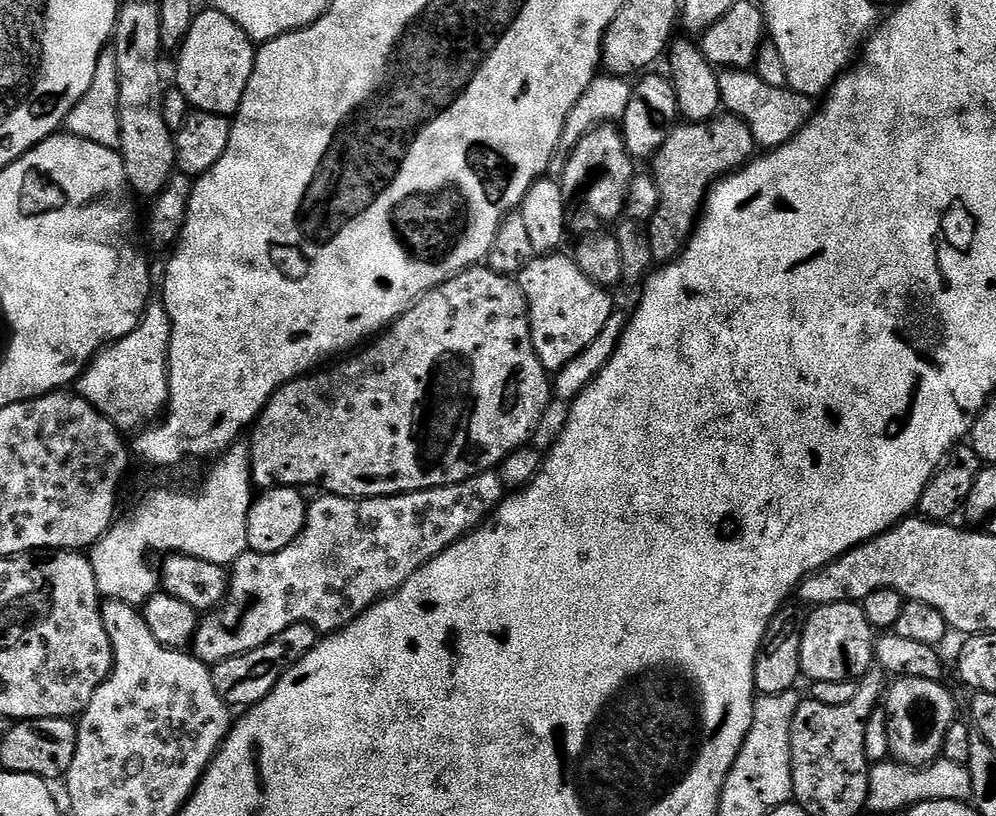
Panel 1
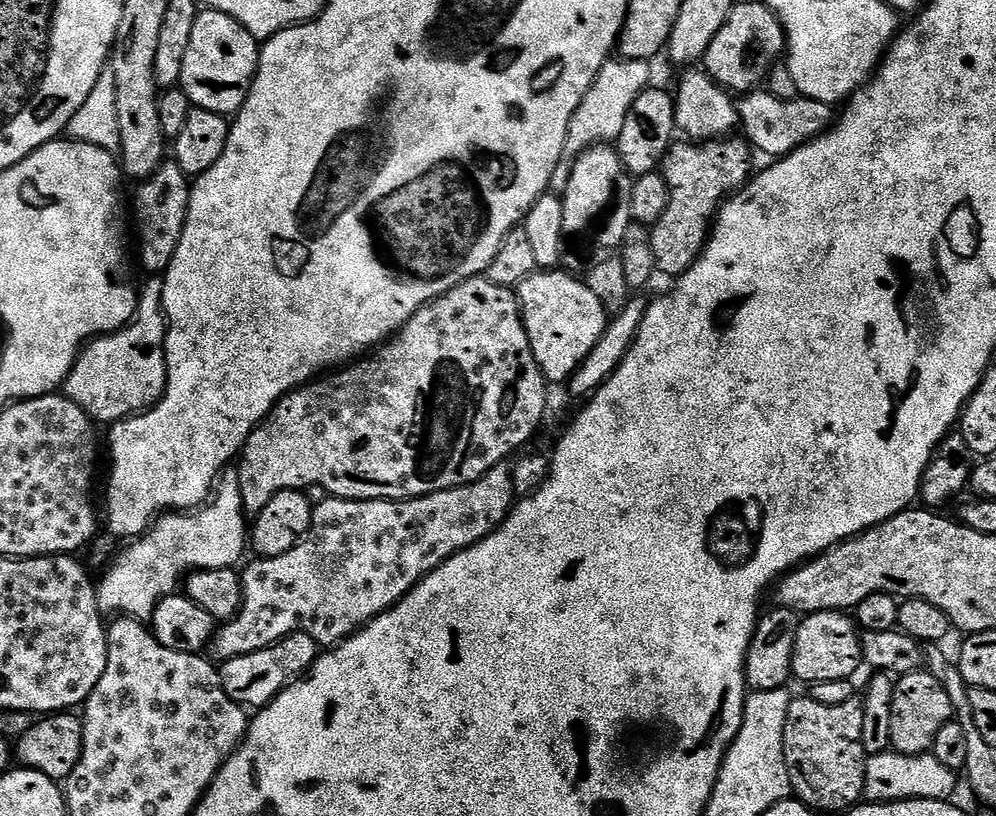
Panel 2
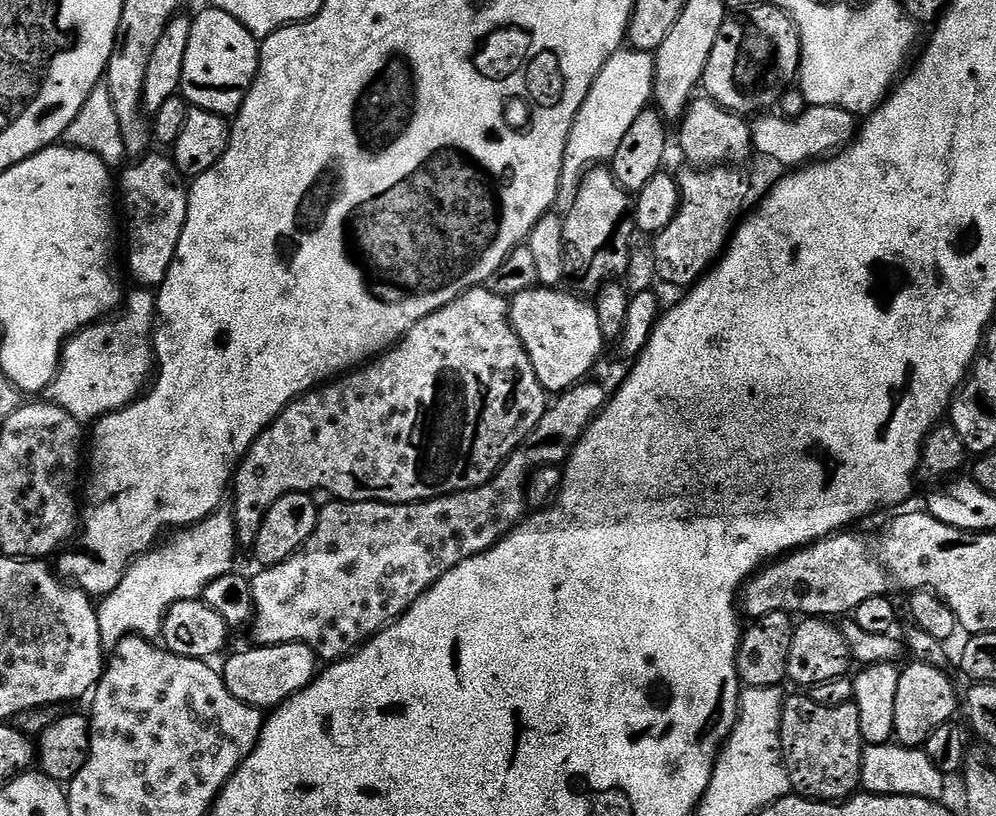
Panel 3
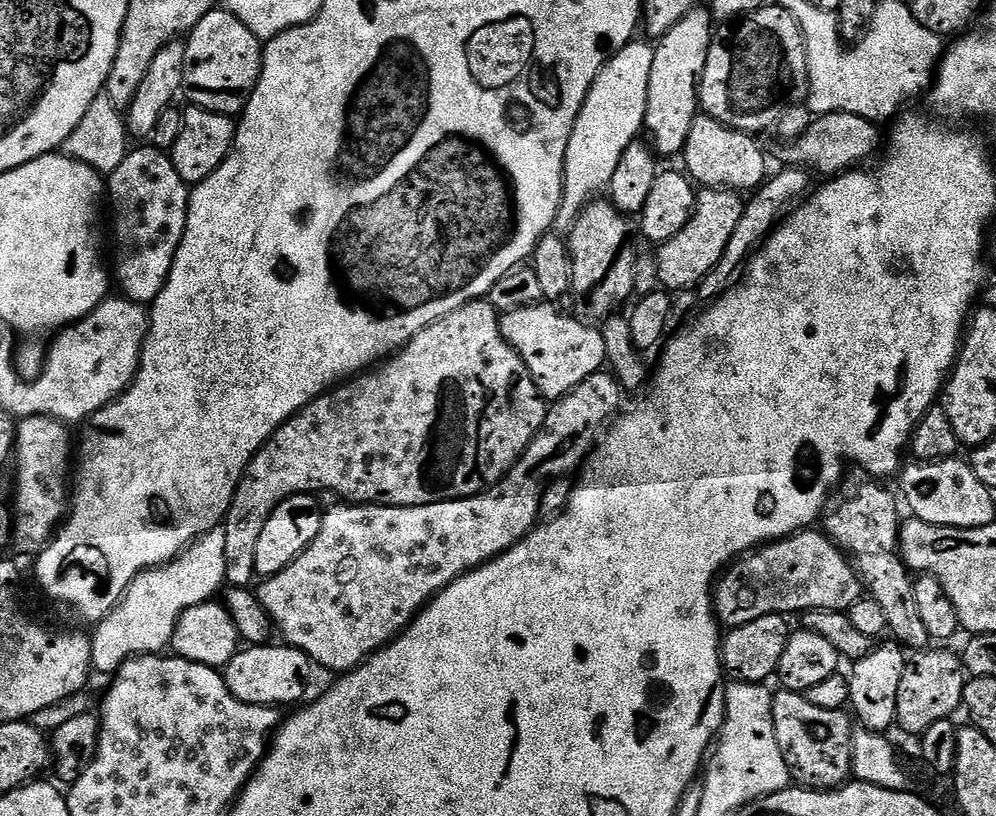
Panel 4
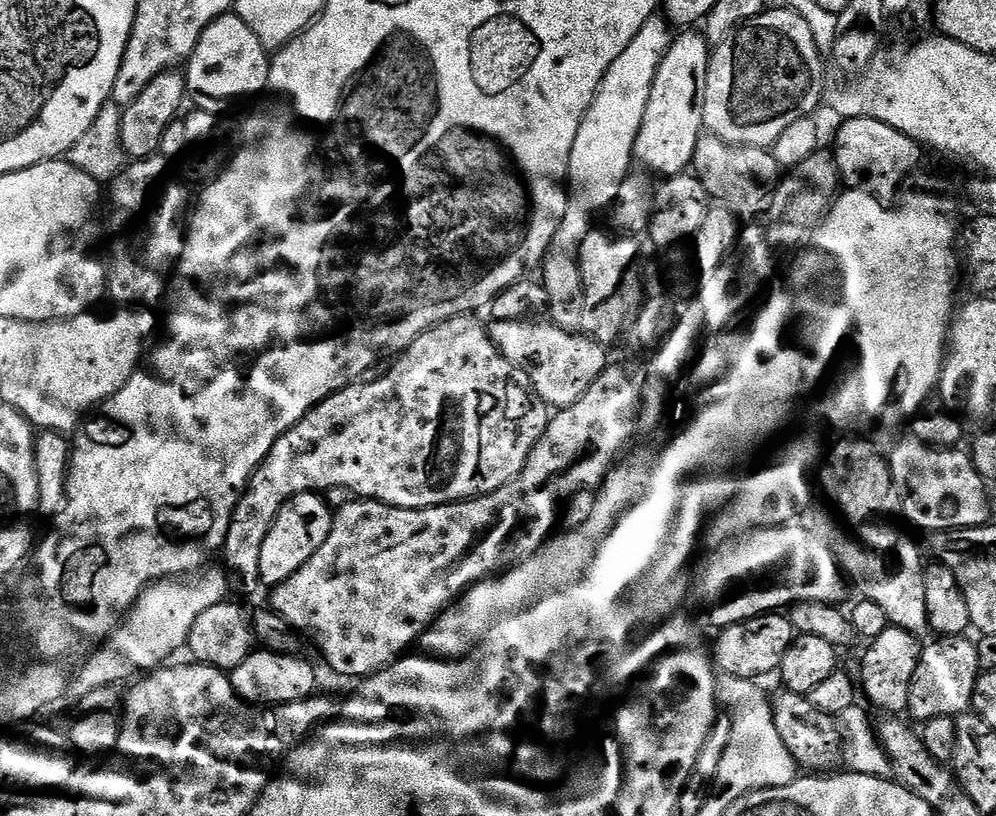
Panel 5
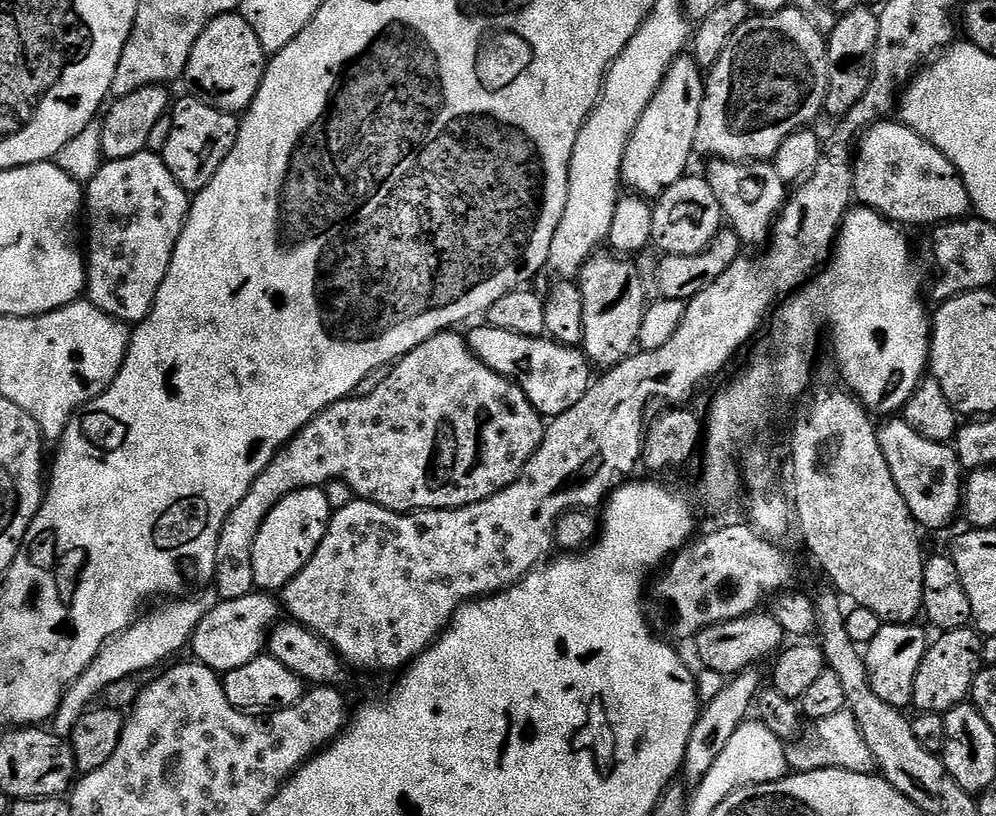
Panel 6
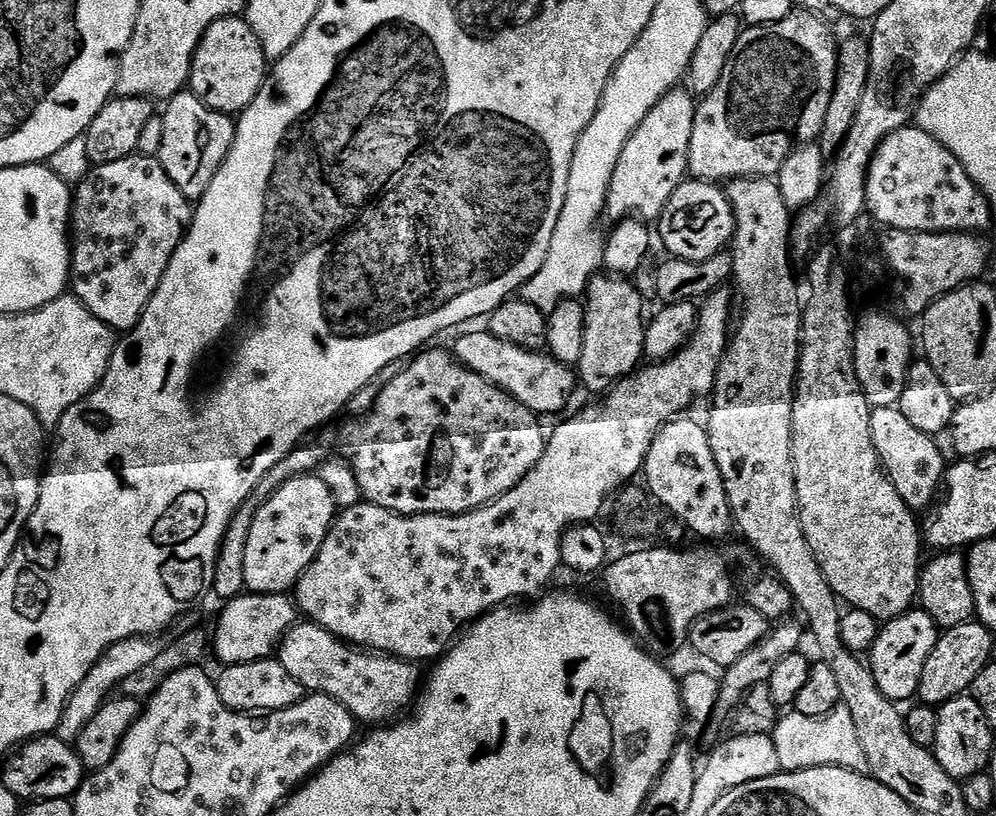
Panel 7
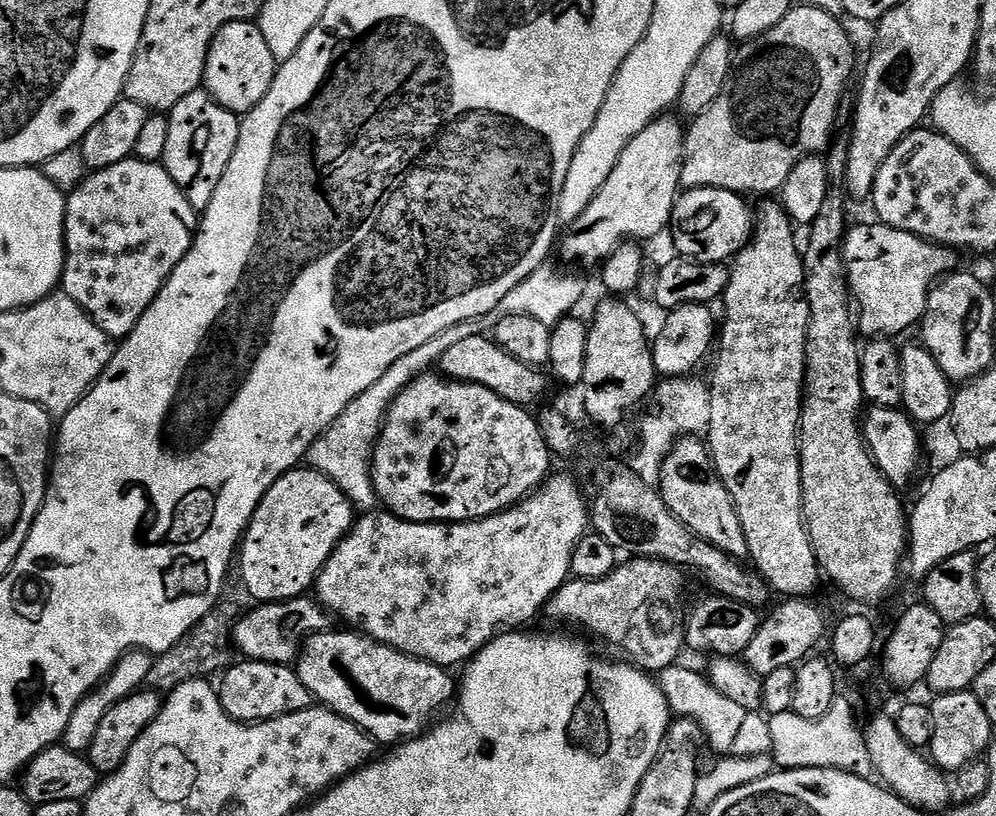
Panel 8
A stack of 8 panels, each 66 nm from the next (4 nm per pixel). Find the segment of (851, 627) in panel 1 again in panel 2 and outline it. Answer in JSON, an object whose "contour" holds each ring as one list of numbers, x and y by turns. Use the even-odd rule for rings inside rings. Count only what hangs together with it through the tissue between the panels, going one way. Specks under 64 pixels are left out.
{"contour":[[810,612,801,619,798,626,798,642,794,642,792,675,805,686,818,683,819,680,852,680,855,672,862,668,864,655,860,645,861,629,848,612]]}

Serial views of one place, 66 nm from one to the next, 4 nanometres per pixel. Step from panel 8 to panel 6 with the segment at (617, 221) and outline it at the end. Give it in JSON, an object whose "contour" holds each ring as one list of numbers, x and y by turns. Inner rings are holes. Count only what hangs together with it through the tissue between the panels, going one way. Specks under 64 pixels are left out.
{"contour":[[681,54,673,62,628,140,620,167,620,178,625,189,637,196,658,198,689,171,688,163,694,157,696,147,705,83,705,73,697,64,695,55]]}

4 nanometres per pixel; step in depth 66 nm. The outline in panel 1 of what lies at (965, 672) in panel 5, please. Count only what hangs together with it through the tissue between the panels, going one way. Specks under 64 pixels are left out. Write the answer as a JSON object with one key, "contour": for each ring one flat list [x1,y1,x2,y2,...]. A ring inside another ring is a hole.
{"contour":[[909,676,893,679,887,685,882,708,888,714,890,756,893,761,909,764,911,768,927,768,934,761,941,759,946,730,950,730,950,726,958,720,956,700,944,686,938,680]]}

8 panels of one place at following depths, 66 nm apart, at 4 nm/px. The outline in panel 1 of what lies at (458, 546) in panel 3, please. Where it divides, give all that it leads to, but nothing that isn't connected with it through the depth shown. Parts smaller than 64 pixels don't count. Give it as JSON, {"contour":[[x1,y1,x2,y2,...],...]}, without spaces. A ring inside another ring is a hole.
{"contour":[[496,470,483,472,474,478,466,478,466,482,458,482,454,486,418,490,417,492,398,494,397,496,379,496,369,500,352,500,348,496,323,494,313,504,308,505,308,513,306,514,306,522,304,523,302,534,298,534,298,538,294,538,294,542,290,542,290,546,286,546,286,550,278,550,274,554,266,554,265,556,260,552,249,550,242,553,232,563,228,578,227,597,224,603,213,608,211,612,205,612,200,616,200,624,196,627,196,637,192,639,190,645,191,651,196,659,201,660,203,664,211,666,222,662,226,658,234,658,238,654,246,654,250,650,258,650,258,646,270,642,275,636,282,634,282,630,286,630,295,624,308,624,320,634,340,632,347,624,354,622,354,618,361,616,367,608,371,608,373,604,384,599,384,597,391,596,393,592,397,592,423,564,430,562,438,554,442,554,442,550,446,550,454,542,458,542,463,536,473,532,475,528,479,528,491,516,492,511,499,506,505,495,505,486,500,480,499,471]]}

